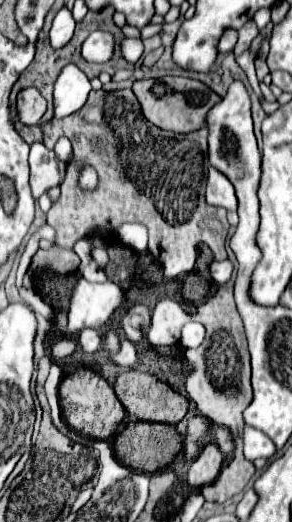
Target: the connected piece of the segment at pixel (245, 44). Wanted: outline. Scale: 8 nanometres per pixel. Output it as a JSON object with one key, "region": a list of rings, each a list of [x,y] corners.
{"region":[[[253,20],[246,23],[238,31],[238,41],[233,50],[235,57],[241,55],[246,49],[248,49],[252,40],[258,34],[259,34],[259,30]]]}

